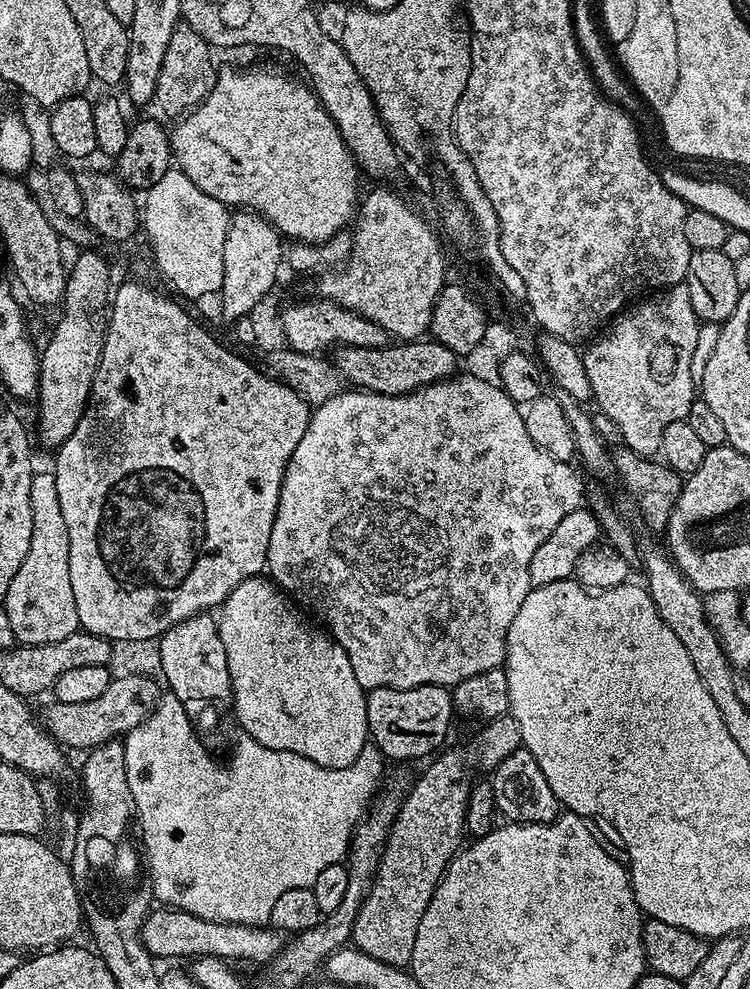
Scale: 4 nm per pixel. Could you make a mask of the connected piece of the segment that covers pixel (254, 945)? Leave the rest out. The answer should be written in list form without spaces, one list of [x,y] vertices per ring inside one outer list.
[[[156,906],[144,917],[140,927],[140,943],[154,958],[160,956],[216,956],[220,960],[253,960],[256,964],[271,965],[286,943],[285,933],[278,928],[259,924],[231,924],[198,918],[198,914],[184,912],[171,906]]]

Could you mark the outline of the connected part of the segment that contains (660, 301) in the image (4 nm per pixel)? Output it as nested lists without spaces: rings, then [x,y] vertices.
[[[687,283],[665,288],[653,296],[653,300],[641,299],[633,312],[621,311],[607,325],[608,333],[597,335],[582,352],[595,407],[600,407],[605,418],[620,431],[623,447],[645,458],[659,453],[662,434],[670,422],[688,419],[694,399],[692,359],[702,329],[690,306]]]

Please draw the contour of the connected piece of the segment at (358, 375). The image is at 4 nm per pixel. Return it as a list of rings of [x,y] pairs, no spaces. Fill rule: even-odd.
[[[431,338],[389,342],[382,348],[340,346],[335,349],[334,355],[334,365],[341,381],[348,383],[349,380],[353,389],[377,392],[383,396],[406,396],[439,380],[447,380],[457,371],[458,363],[456,353]]]

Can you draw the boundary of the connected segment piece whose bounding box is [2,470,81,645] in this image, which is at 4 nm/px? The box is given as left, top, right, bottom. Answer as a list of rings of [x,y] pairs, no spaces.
[[[33,471],[30,482],[30,514],[34,518],[34,534],[30,534],[30,550],[26,550],[26,558],[22,558],[18,574],[14,574],[10,590],[6,590],[2,608],[5,618],[8,619],[9,630],[20,639],[17,641],[21,645],[62,642],[62,638],[70,638],[70,634],[81,631],[81,626],[78,622],[78,606],[74,606],[74,590],[70,587],[70,534],[66,534],[66,518],[62,518],[62,506],[58,503],[55,471]]]

